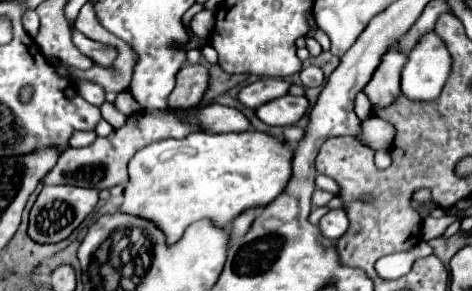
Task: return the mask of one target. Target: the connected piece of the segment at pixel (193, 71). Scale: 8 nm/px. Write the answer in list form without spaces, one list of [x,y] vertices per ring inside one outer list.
[[[185,64],[175,76],[175,88],[167,98],[169,108],[199,106],[209,86],[209,70],[201,64]]]

